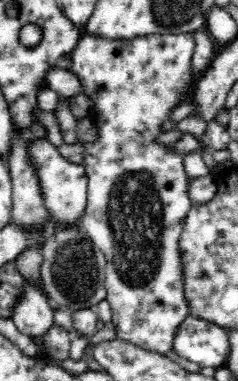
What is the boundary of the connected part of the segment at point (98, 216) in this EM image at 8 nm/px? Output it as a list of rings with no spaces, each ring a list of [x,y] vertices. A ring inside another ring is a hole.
[[[85,33],[70,54],[71,71],[84,86],[84,94],[96,101],[88,117],[96,124],[97,140],[86,144],[83,166],[88,179],[86,211],[79,226],[106,258],[105,299],[112,310],[116,335],[146,351],[168,353],[179,326],[186,321],[188,302],[182,288],[182,262],[178,239],[184,227],[186,213],[193,203],[189,198],[189,184],[182,164],[182,154],[170,152],[168,146],[158,145],[154,139],[162,124],[169,120],[174,108],[188,101],[198,78],[191,75],[195,51],[193,33],[148,34],[130,40],[108,40]]]

